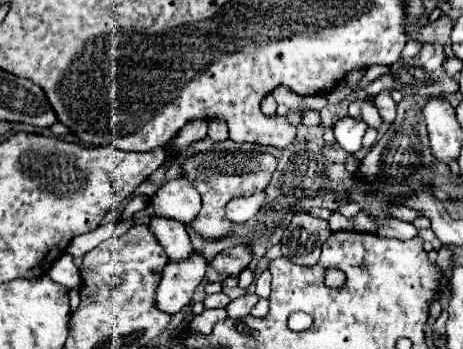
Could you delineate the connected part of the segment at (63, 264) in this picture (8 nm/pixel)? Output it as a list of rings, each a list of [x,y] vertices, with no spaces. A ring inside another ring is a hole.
[[[64,252],[48,270],[48,276],[58,282],[64,284],[68,288],[78,288],[80,286],[80,278],[78,278],[78,268],[74,264],[74,256],[70,252]]]

